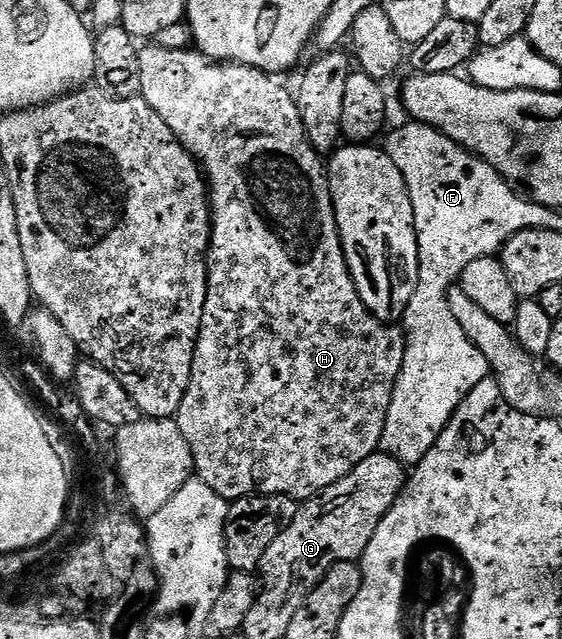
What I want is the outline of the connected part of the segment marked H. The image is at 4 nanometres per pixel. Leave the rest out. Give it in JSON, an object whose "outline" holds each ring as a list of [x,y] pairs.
{"outline":[[[147,44],[140,49],[139,59],[141,60],[141,96],[149,104],[149,108],[153,108],[153,112],[157,112],[157,116],[161,116],[161,120],[165,120],[165,124],[169,124],[169,128],[175,133],[175,139],[199,163],[209,183],[209,201],[211,204],[211,248],[207,252],[205,312],[201,316],[199,338],[195,341],[195,359],[193,360],[193,372],[189,380],[189,388],[181,400],[181,408],[173,421],[179,425],[181,434],[185,436],[185,440],[189,444],[191,455],[195,461],[194,473],[197,475],[198,481],[209,484],[209,488],[213,488],[213,492],[217,492],[222,498],[234,500],[236,498],[249,498],[252,494],[273,494],[276,496],[286,496],[288,499],[299,498],[298,500],[314,498],[316,494],[321,493],[325,488],[337,484],[337,480],[349,476],[349,472],[353,472],[353,468],[357,468],[357,464],[361,464],[361,460],[365,460],[369,455],[376,453],[380,449],[379,441],[382,440],[383,433],[388,433],[389,430],[387,413],[389,412],[391,397],[395,391],[395,381],[399,379],[399,373],[405,360],[407,335],[398,325],[377,320],[377,316],[373,316],[369,312],[369,308],[365,308],[365,304],[361,300],[361,296],[357,292],[355,285],[349,284],[347,261],[343,255],[343,242],[339,239],[339,225],[335,219],[335,206],[331,203],[331,187],[327,185],[325,162],[324,159],[319,159],[320,151],[311,145],[309,136],[305,132],[305,124],[301,120],[299,106],[295,102],[295,94],[292,91],[287,91],[286,84],[282,82],[284,79],[278,74],[267,74],[263,70],[258,70],[252,66],[243,66],[239,62],[216,62],[215,59],[207,58],[194,48],[178,50],[177,48],[163,48],[156,44]]]}

